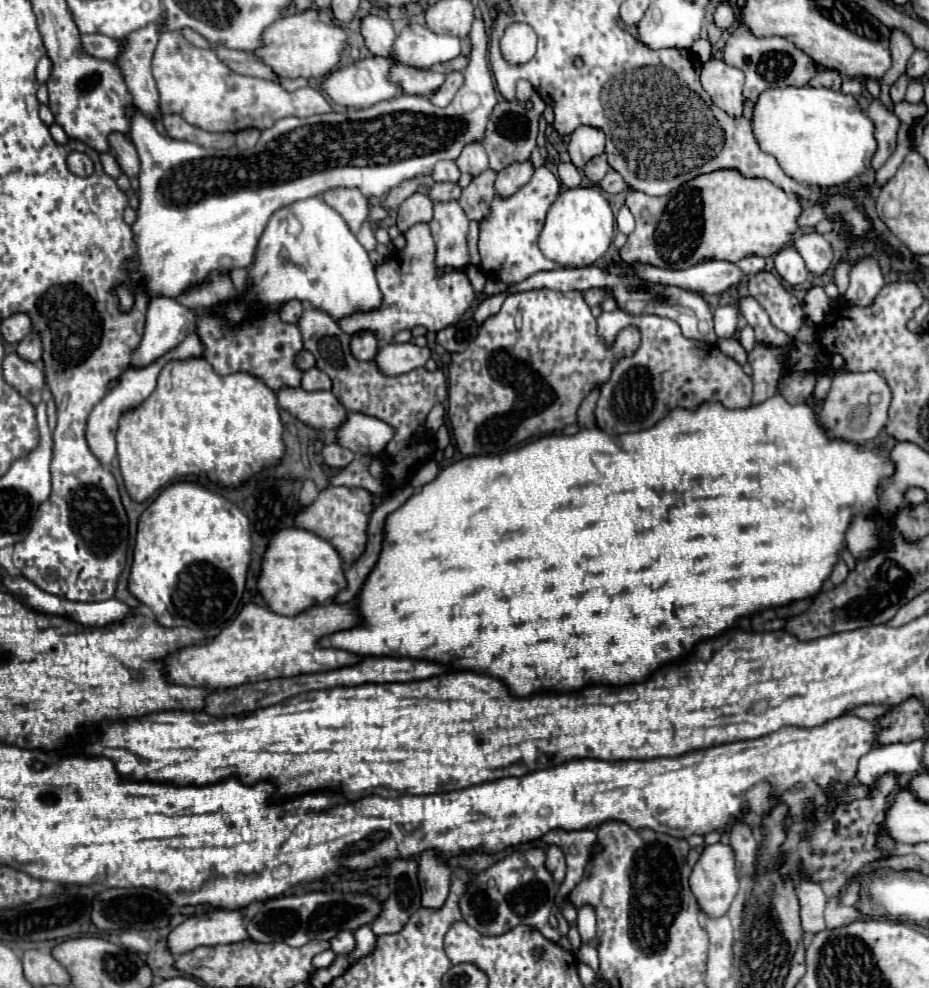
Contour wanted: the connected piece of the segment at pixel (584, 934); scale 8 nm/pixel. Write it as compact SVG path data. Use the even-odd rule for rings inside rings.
M582 906L578 910L578 920L576 920L578 932L582 942L592 942L596 936L596 912L594 906Z

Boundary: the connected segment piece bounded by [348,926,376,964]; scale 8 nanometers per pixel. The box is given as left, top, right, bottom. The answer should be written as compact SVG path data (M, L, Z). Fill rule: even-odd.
M360 926L356 932L354 932L354 938L356 938L356 946L354 946L354 952L348 956L350 964L362 956L366 956L366 952L372 952L374 950L374 944L376 944L376 936L374 932L368 928L368 926Z

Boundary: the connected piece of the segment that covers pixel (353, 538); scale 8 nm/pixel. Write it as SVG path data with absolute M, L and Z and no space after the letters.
M328 486L318 494L318 498L310 506L296 512L294 522L296 522L296 526L310 530L310 532L318 534L320 538L328 540L340 554L342 562L352 564L364 552L366 524L370 520L370 512L372 512L372 496L368 490L346 488L346 486Z

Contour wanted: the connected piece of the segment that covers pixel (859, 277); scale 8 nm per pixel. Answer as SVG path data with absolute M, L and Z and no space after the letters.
M860 256L850 266L850 286L844 294L848 304L872 304L874 296L880 292L884 276L880 264L874 256Z

